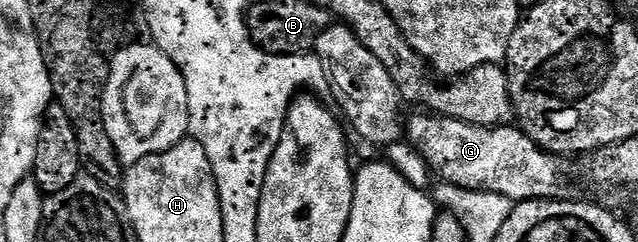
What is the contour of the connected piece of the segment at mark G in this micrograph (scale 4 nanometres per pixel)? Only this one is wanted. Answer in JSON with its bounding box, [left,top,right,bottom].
[405,111,567,203]

